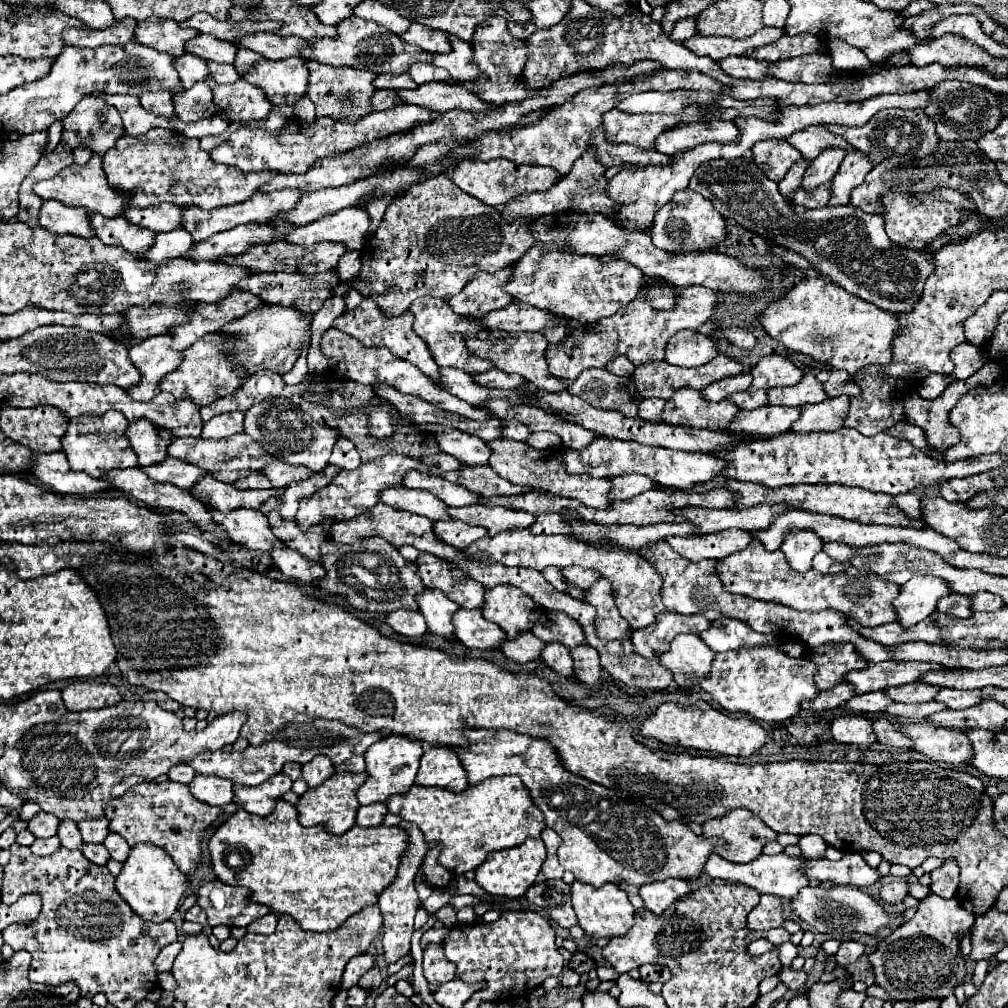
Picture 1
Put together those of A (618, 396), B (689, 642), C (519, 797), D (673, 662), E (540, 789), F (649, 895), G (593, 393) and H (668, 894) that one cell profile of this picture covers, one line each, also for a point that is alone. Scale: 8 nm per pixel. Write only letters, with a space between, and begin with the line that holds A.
A G
B D
C
E
F H

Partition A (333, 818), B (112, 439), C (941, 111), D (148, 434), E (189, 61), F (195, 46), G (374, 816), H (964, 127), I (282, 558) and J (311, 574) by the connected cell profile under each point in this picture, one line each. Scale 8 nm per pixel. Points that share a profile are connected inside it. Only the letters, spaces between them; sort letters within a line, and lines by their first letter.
A
B
C H
D
E
F
G
I J

